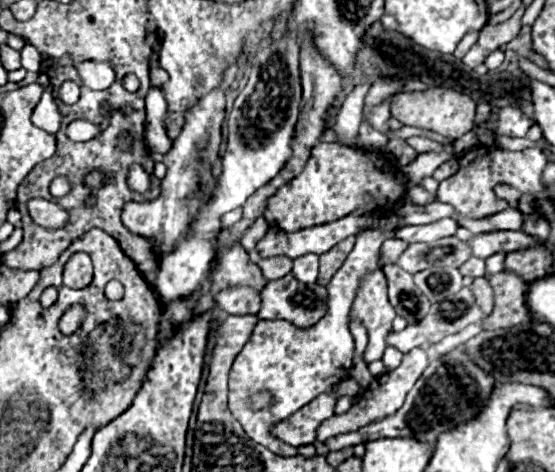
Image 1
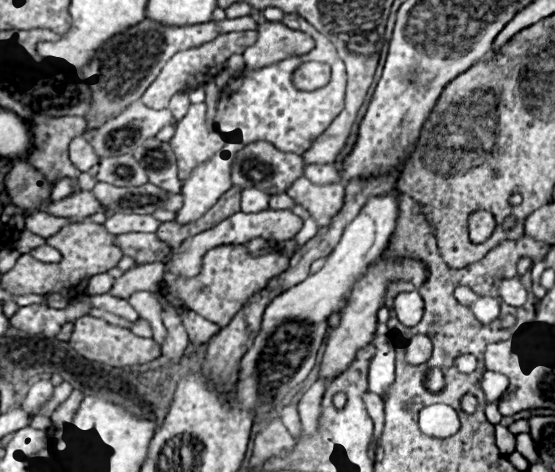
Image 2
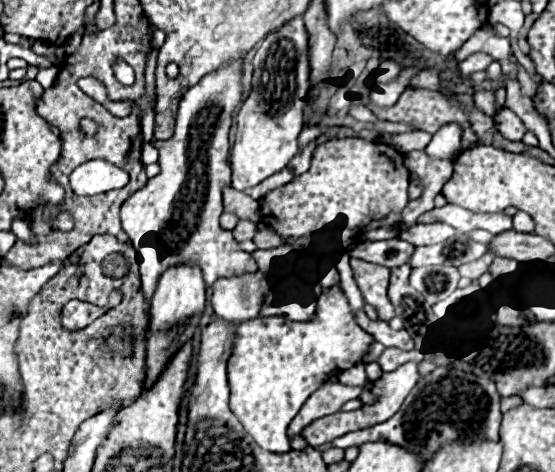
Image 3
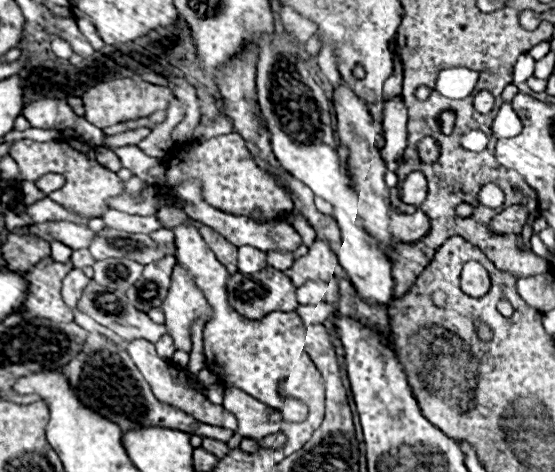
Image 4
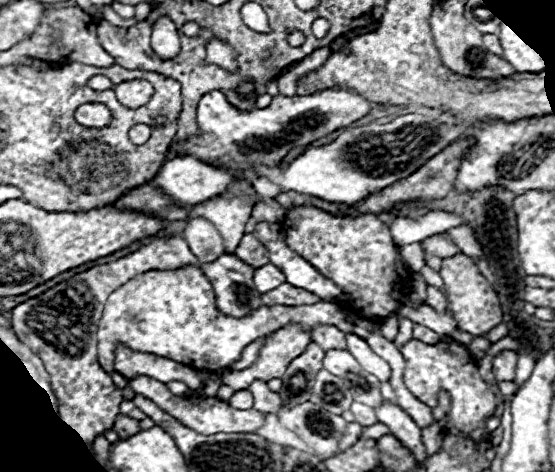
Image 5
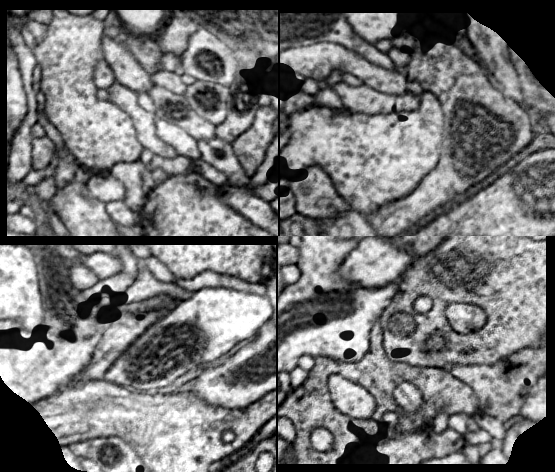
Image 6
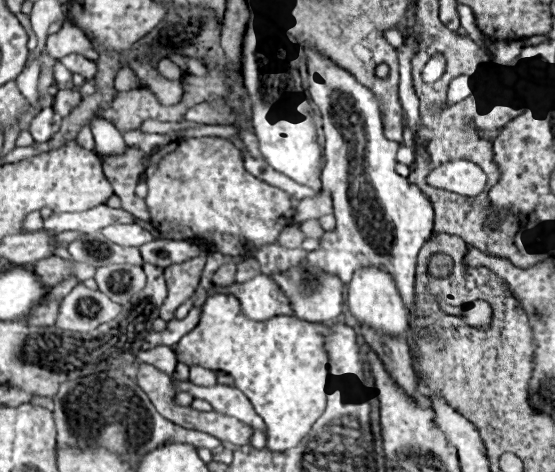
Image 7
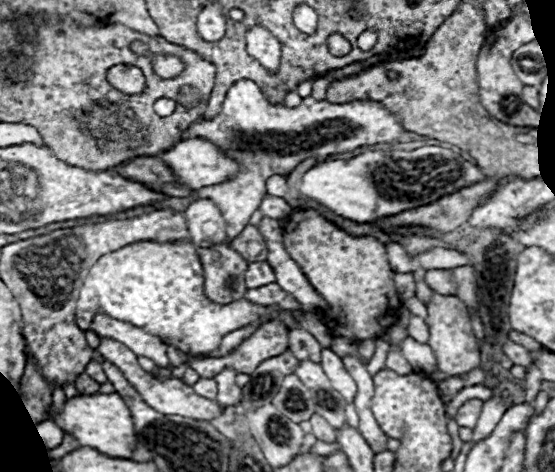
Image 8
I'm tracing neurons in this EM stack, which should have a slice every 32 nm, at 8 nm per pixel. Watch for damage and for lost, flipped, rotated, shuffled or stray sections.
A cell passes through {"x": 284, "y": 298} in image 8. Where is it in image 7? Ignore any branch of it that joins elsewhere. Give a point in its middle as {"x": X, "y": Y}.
{"x": 224, "y": 276}

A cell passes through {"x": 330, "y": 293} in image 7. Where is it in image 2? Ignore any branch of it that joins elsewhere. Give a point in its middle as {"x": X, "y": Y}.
{"x": 325, "y": 173}

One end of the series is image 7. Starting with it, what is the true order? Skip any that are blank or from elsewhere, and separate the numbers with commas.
7, 3, 6, 8, 5, 1, 4, 2

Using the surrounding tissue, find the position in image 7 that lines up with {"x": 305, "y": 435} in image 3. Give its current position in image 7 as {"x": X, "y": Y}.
{"x": 249, "y": 435}

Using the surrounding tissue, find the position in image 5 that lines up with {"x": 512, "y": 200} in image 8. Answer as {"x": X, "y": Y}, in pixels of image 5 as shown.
{"x": 498, "y": 149}

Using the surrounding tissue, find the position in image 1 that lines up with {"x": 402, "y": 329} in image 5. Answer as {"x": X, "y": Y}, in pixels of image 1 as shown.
{"x": 425, "y": 187}

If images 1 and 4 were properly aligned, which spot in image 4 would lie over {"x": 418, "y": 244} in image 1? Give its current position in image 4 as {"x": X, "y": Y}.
{"x": 138, "y": 235}

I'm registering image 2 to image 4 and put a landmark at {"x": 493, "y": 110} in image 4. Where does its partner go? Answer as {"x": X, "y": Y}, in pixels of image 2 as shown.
{"x": 479, "y": 396}

